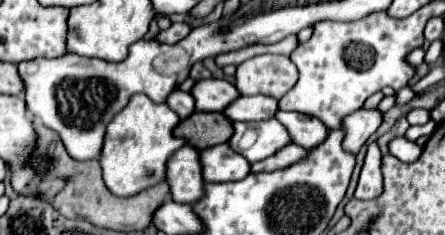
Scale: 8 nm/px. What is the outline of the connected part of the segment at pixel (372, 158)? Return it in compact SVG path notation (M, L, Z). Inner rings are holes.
M375 142L369 144L365 164L359 176L359 184L355 190L355 198L359 200L373 200L383 192L383 174L381 174L381 150Z

